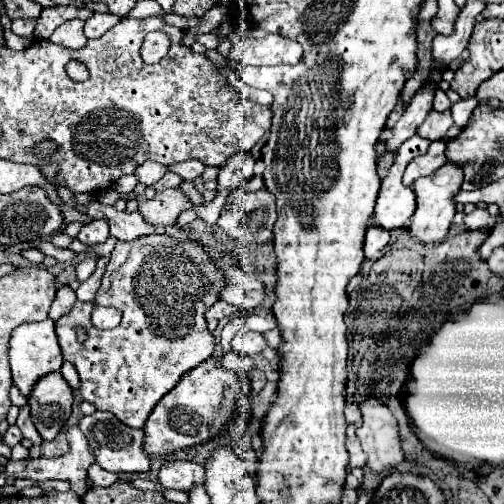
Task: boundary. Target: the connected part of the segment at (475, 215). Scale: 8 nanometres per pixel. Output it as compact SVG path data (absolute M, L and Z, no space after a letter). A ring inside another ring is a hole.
M477 208L477 210L469 212L469 214L465 214L463 222L465 222L465 226L467 226L469 230L485 228L485 226L487 226L487 212L485 212L485 210L481 210L481 208Z

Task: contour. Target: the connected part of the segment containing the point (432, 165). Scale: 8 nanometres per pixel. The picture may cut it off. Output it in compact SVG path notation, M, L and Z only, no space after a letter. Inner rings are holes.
M439 140L439 142L433 142L431 148L427 150L427 154L423 156L417 156L415 160L411 160L405 168L405 174L403 174L403 184L405 186L413 186L413 182L421 176L431 176L437 172L437 168L441 168L445 164L445 140Z

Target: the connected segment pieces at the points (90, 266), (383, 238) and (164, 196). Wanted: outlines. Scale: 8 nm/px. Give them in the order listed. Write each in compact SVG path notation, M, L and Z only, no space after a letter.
M89 256L89 258L85 258L85 260L81 260L77 266L75 266L75 274L77 274L77 280L79 282L85 281L91 274L95 271L95 262L97 262L97 258L95 256Z
M375 224L369 226L367 234L365 234L365 244L363 244L365 258L371 260L371 258L379 256L387 244L389 244L389 232L383 232L383 228L375 228Z
M179 188L157 192L155 198L139 202L139 214L151 226L175 224L179 212L187 208L191 208L191 202Z

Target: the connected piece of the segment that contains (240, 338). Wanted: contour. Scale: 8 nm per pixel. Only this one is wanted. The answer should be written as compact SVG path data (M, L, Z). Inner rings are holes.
M245 332L245 334L237 334L231 346L233 346L233 352L237 354L253 356L253 354L259 354L267 346L267 342L259 332Z

